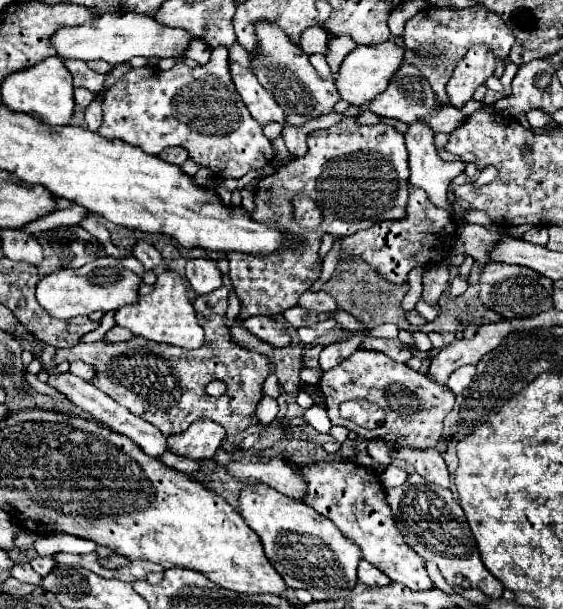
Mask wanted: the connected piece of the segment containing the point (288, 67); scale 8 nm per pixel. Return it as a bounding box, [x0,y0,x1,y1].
[252,22,340,126]

